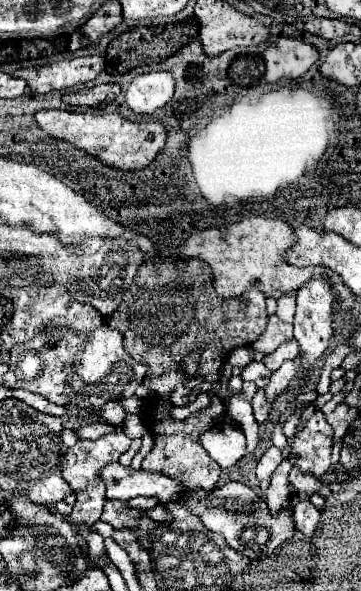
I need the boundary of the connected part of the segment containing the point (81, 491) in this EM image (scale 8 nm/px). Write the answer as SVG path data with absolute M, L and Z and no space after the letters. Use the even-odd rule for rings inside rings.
M106 434L106 436L100 436L98 440L78 440L74 448L66 452L66 460L62 464L62 478L68 482L68 486L72 486L76 494L76 504L70 514L70 520L74 524L82 524L82 522L94 524L100 520L102 506L106 500L104 480L100 478L100 472L106 464L118 462L120 454L124 454L128 448L130 448L130 438L126 434Z

